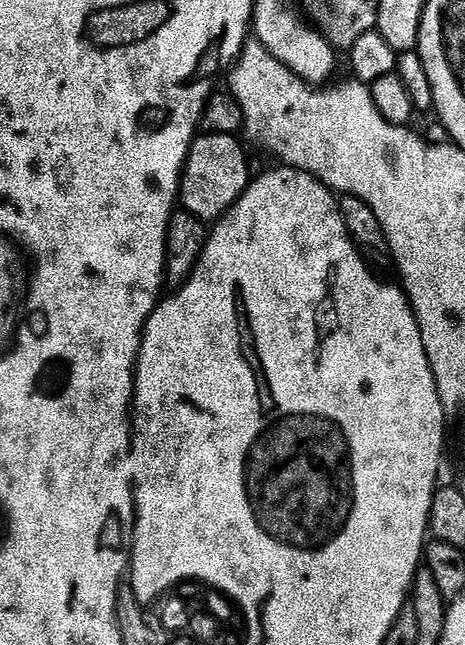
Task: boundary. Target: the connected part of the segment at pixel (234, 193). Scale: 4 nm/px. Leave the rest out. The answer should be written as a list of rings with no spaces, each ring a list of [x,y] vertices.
[[[200,134],[192,141],[192,149],[184,163],[184,175],[180,177],[178,200],[183,211],[194,214],[202,221],[215,222],[240,201],[240,196],[248,189],[250,179],[247,172],[249,153],[244,152],[243,146],[238,141],[236,136],[226,134]]]

